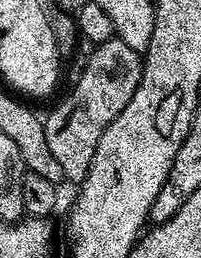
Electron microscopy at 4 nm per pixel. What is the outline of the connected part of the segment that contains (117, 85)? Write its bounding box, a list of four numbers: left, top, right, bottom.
[43,37,144,184]

